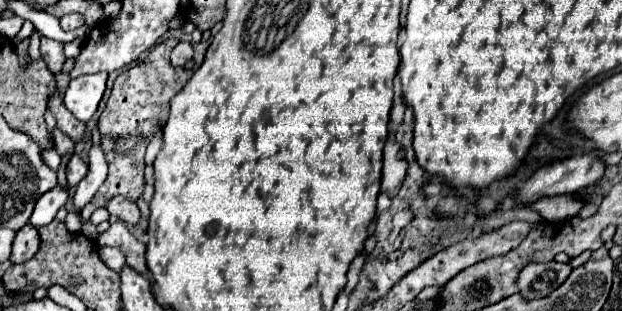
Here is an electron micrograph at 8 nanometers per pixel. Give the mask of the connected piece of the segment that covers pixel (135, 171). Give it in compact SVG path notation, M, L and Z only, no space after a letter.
M168 38L156 45L143 62L127 68L121 72L113 84L111 96L107 100L107 106L99 118L99 132L101 132L101 148L105 152L105 158L109 162L109 176L105 184L99 188L97 196L81 210L81 218L89 220L89 216L97 210L107 206L109 200L115 196L123 196L131 202L139 200L145 190L145 150L147 144L153 140L153 136L165 128L165 122L169 118L169 102L171 98L189 82L193 76L191 70L165 66L165 60L170 61L170 53L179 43L175 38Z

